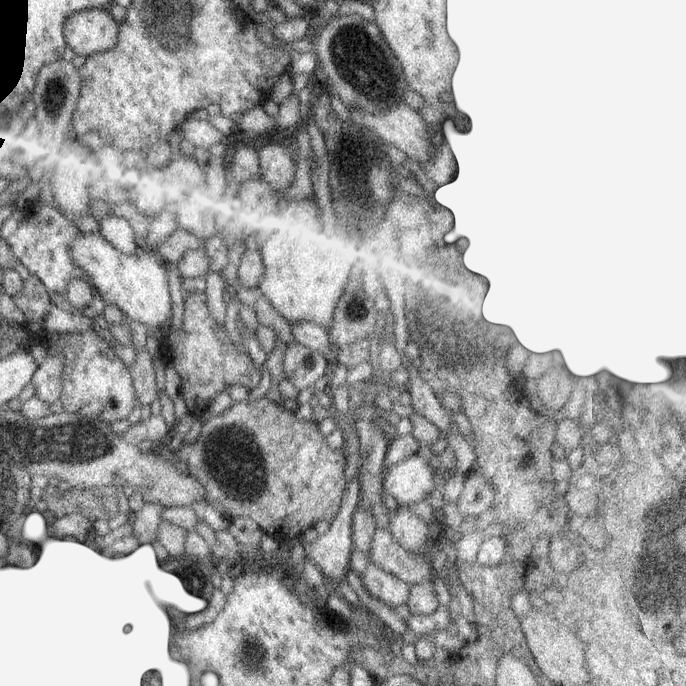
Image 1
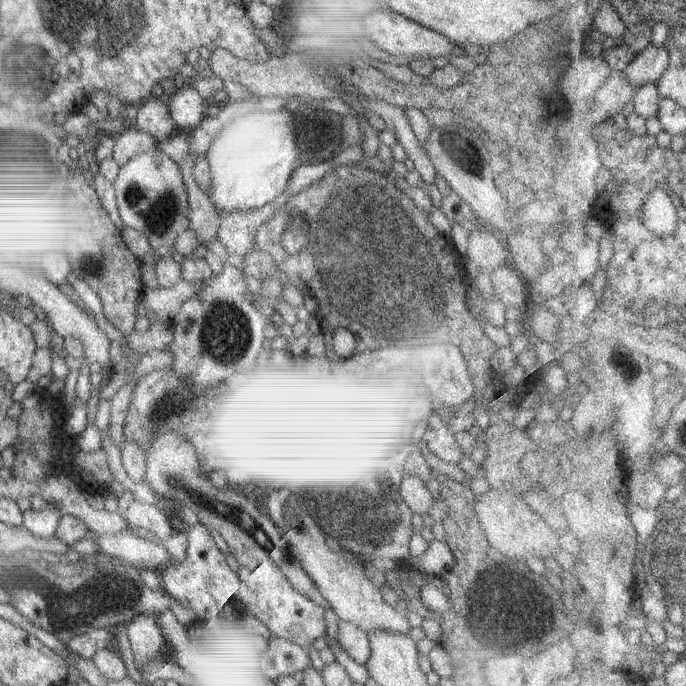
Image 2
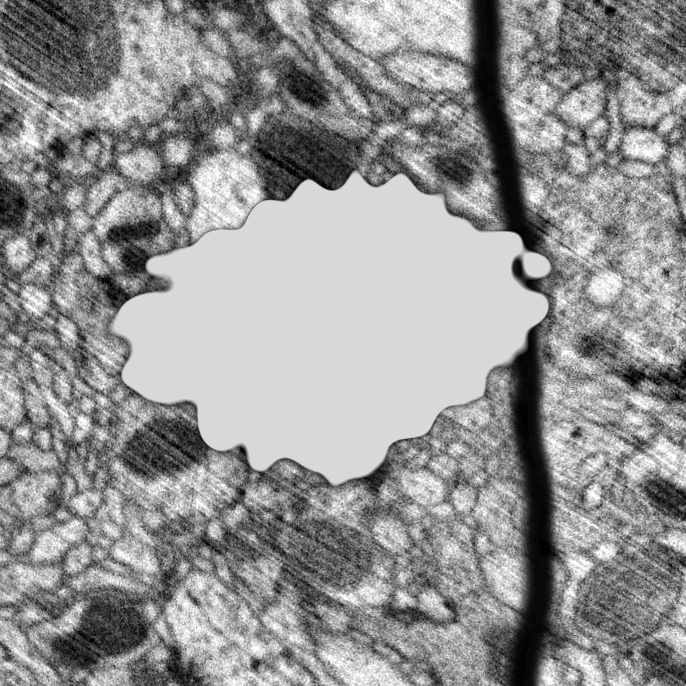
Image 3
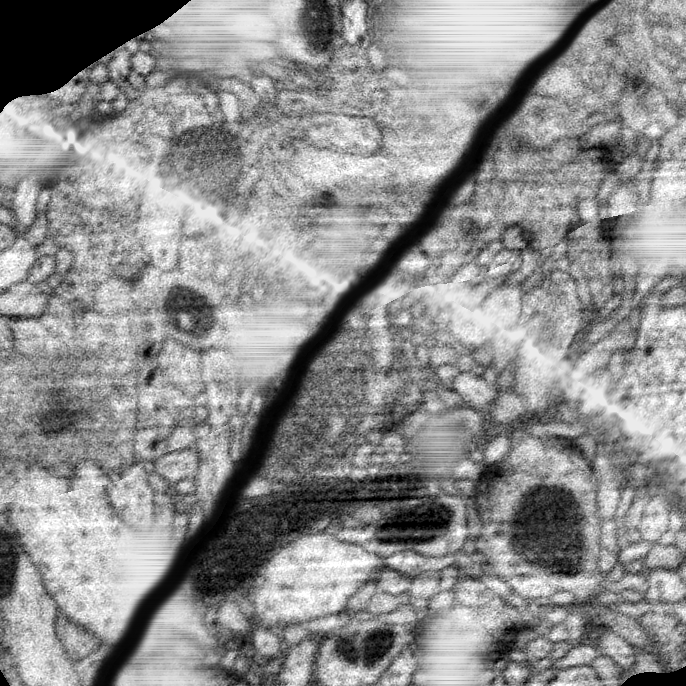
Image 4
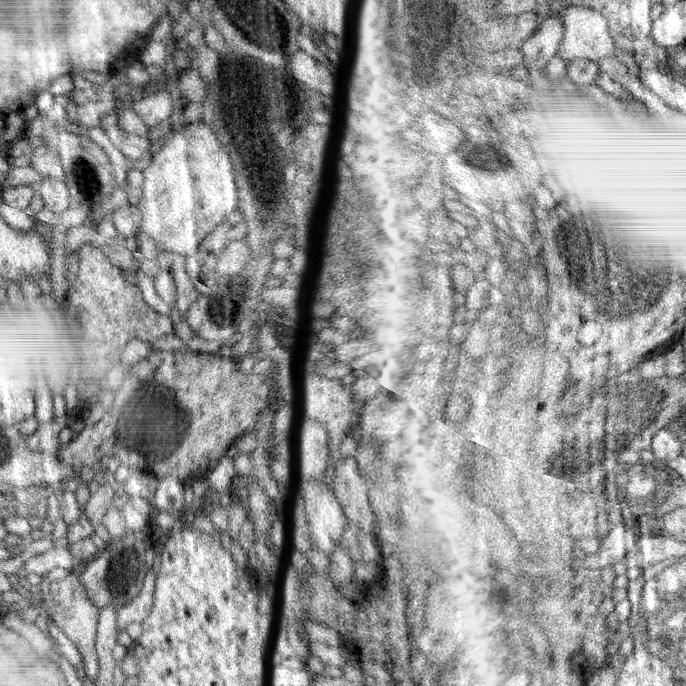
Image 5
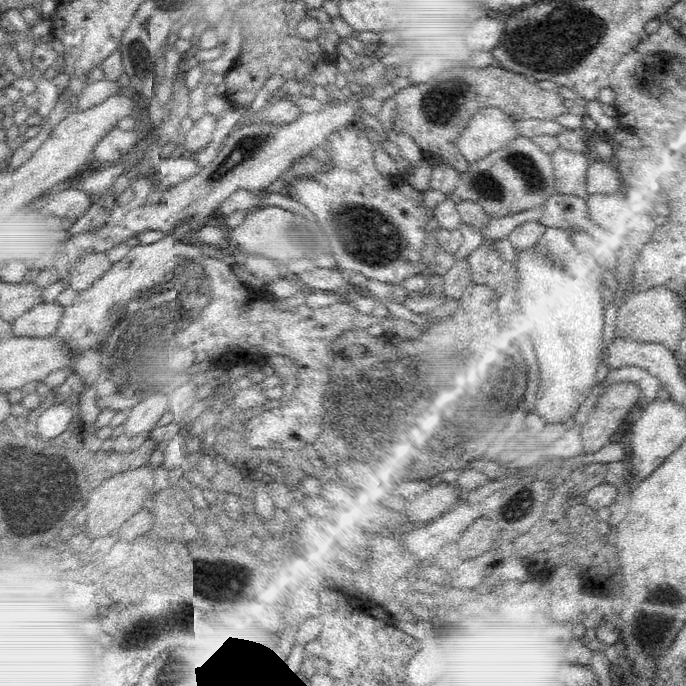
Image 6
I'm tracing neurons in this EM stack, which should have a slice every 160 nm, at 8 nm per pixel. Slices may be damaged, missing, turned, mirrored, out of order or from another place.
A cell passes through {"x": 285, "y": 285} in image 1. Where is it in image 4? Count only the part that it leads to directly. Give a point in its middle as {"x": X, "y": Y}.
{"x": 312, "y": 578}

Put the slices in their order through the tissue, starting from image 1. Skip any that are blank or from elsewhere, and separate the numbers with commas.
1, 5, 4, 3, 2, 6

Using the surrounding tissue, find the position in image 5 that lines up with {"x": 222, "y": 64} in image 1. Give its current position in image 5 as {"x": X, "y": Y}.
{"x": 70, "y": 26}

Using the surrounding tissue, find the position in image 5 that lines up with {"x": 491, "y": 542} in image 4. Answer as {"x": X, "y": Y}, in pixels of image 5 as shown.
{"x": 176, "y": 357}

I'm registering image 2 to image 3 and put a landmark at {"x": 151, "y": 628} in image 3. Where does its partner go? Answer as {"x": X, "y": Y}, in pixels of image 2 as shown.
{"x": 148, "y": 587}

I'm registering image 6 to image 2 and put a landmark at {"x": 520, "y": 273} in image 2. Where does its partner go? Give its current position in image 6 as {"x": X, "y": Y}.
{"x": 389, "y": 530}

